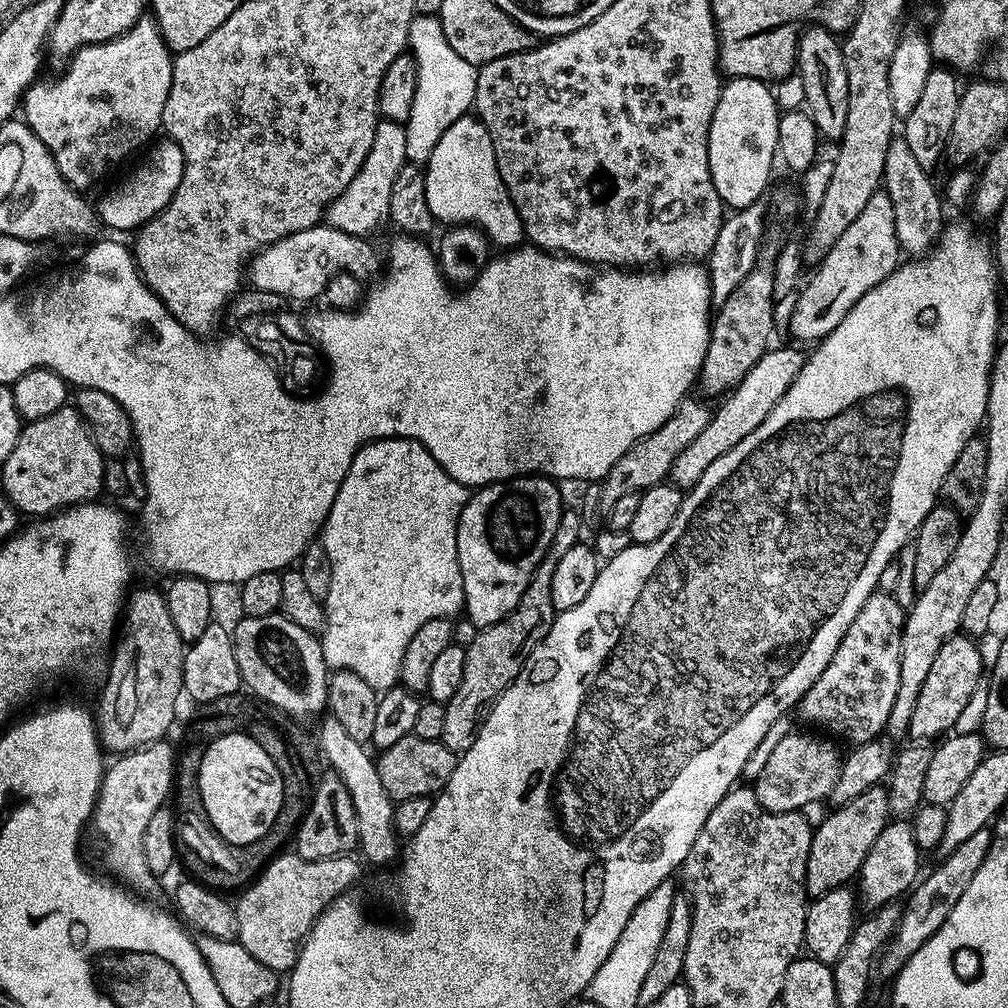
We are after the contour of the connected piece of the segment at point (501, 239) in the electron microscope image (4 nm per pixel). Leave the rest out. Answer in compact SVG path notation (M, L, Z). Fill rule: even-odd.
M475 115L460 116L438 138L438 146L434 146L434 154L430 154L423 173L426 202L436 222L444 226L475 224L500 250L511 250L525 243L522 218L518 218L518 210L498 174L488 128Z

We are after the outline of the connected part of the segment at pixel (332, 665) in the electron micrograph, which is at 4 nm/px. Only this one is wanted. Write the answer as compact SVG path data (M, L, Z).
M393 438L390 440L374 440L358 450L354 462L350 462L350 470L334 498L334 506L330 506L330 514L324 519L322 529L322 543L326 550L326 558L330 558L330 590L322 601L324 606L324 627L319 633L318 639L322 646L324 661L329 669L342 672L353 672L358 678L366 681L370 687L377 690L387 690L397 687L400 679L400 666L402 654L406 654L406 646L410 646L410 638L430 618L455 617L464 607L464 587L462 586L462 574L458 566L458 546L456 545L456 527L458 518L464 509L464 503L468 501L470 492L465 485L458 483L417 440L402 440Z

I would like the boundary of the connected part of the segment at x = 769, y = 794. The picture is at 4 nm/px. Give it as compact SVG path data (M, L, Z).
M793 730L786 738L782 738L782 742L778 742L762 774L758 774L754 782L756 797L764 809L768 812L799 812L807 809L807 804L815 800L827 801L831 797L834 782L838 782L842 752L831 744L831 739L828 740L803 736L799 730Z

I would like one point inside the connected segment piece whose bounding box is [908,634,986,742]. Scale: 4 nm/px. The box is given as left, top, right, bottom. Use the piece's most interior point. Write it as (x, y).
(955, 674)

